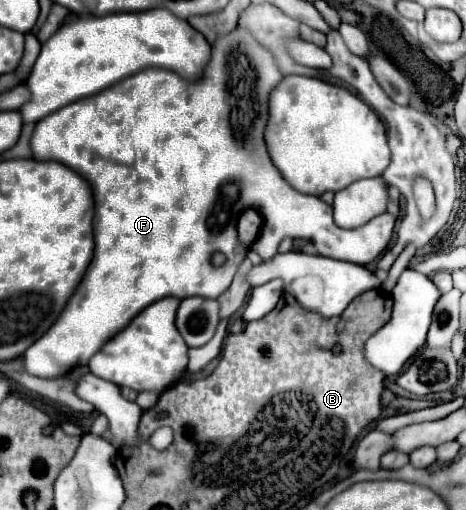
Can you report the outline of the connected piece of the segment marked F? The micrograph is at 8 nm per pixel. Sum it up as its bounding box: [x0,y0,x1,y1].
[23,31,395,379]

